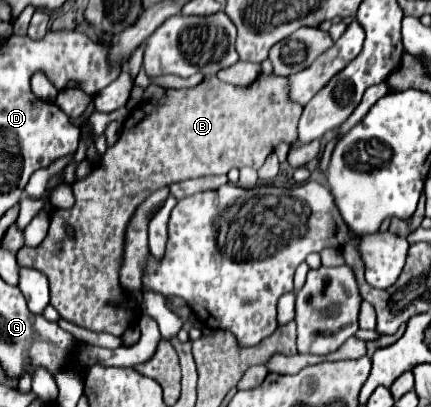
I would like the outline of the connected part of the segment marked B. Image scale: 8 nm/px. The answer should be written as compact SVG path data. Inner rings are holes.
M237 62L221 70L217 76L205 76L201 86L189 90L167 90L165 100L159 106L141 102L133 114L125 120L117 144L109 146L103 154L103 162L95 170L73 184L75 204L69 210L55 209L50 216L50 225L45 240L35 248L21 248L17 252L17 262L33 266L47 274L51 290L51 306L61 318L83 326L93 332L107 332L121 336L131 324L137 322L139 314L119 308L117 302L125 296L117 278L117 262L121 262L125 226L131 220L135 208L157 188L171 186L173 182L199 178L205 174L227 174L231 168L261 168L265 158L273 152L279 142L293 144L297 140L297 118L301 116L301 106L287 98L287 78L277 74L261 74L261 64ZM65 225L71 225L75 236L69 238Z

